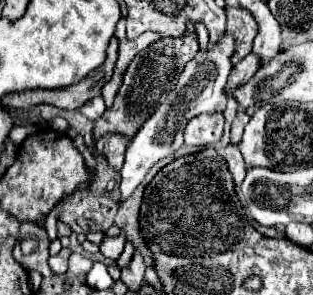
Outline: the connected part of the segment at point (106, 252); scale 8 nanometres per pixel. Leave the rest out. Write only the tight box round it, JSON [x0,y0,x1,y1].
[99,231,127,260]

